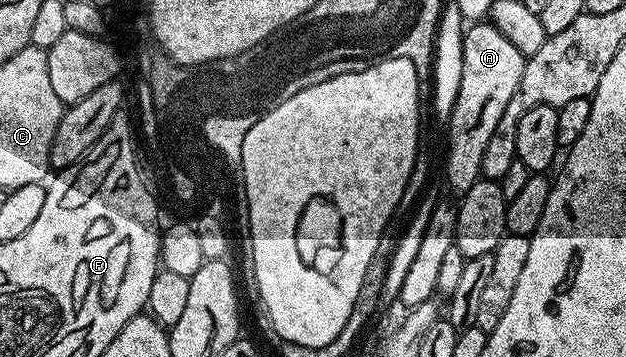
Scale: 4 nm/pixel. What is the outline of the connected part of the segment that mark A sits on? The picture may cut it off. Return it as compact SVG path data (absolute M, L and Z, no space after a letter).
M482 20L470 25L463 37L463 76L459 80L459 96L455 96L455 108L447 119L449 147L445 150L445 178L457 196L466 194L481 178L483 148L487 148L491 132L495 132L495 124L499 124L499 116L503 116L503 108L507 108L511 96L515 96L519 88L526 60L526 55L521 54L519 48L515 48L515 44L511 44L511 40L507 40L507 36L503 36L488 21Z

